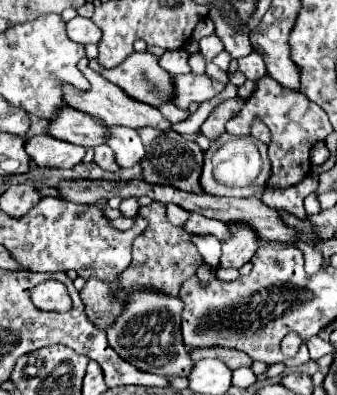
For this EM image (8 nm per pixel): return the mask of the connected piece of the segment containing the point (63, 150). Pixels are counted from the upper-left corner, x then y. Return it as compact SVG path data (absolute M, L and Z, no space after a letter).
M34 135L26 143L26 153L34 159L36 165L42 165L42 167L74 167L82 161L86 149L84 147L74 147L74 143L62 143L60 139L50 137L50 135Z

